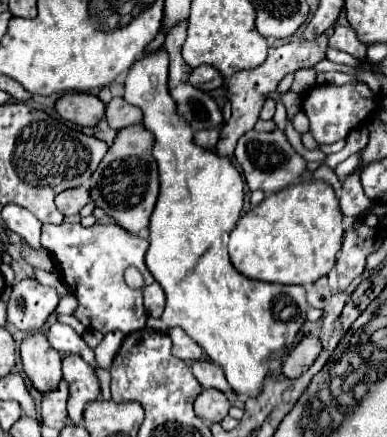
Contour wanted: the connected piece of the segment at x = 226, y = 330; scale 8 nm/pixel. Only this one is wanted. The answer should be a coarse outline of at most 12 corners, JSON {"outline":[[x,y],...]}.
{"outline":[[163,46],[123,100],[155,136],[145,266],[239,396],[293,344],[305,288],[251,280],[227,240],[243,176],[193,142]]}

